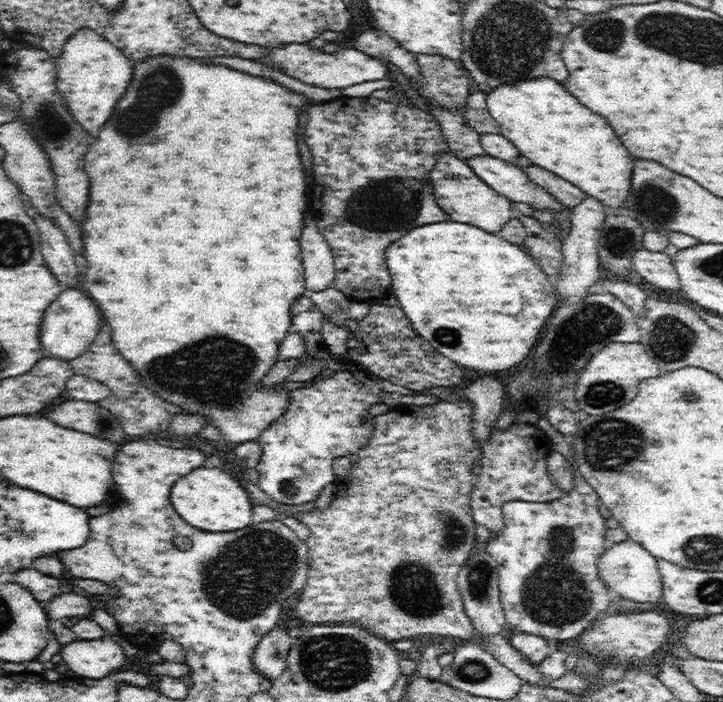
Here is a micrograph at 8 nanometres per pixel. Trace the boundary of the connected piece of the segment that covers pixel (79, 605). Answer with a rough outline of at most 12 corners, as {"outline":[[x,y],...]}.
{"outline":[[74,592],[45,607],[50,623],[86,616],[98,607]]}

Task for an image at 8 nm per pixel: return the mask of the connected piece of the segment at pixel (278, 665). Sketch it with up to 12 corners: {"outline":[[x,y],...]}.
{"outline":[[280,621],[257,644],[255,671],[276,680],[293,640]]}

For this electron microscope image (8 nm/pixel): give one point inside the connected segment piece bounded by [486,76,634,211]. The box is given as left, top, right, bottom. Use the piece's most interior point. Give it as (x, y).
(548, 125)

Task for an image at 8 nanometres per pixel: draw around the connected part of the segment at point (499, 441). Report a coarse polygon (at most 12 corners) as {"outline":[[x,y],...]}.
{"outline":[[539,426],[493,427],[481,443],[470,507],[504,530],[504,503],[551,502],[553,449]]}

